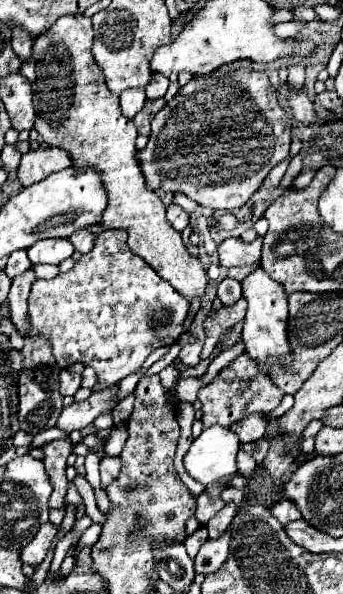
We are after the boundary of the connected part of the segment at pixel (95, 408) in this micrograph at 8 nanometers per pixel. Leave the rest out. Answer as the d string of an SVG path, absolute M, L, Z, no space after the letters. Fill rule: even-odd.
M107 388L101 392L93 392L87 400L83 402L73 402L71 406L61 410L61 416L57 420L57 428L65 430L65 432L73 432L73 430L83 430L85 426L93 424L93 420L107 410L113 410L113 406L117 404L117 400L113 398L117 392L117 388Z

